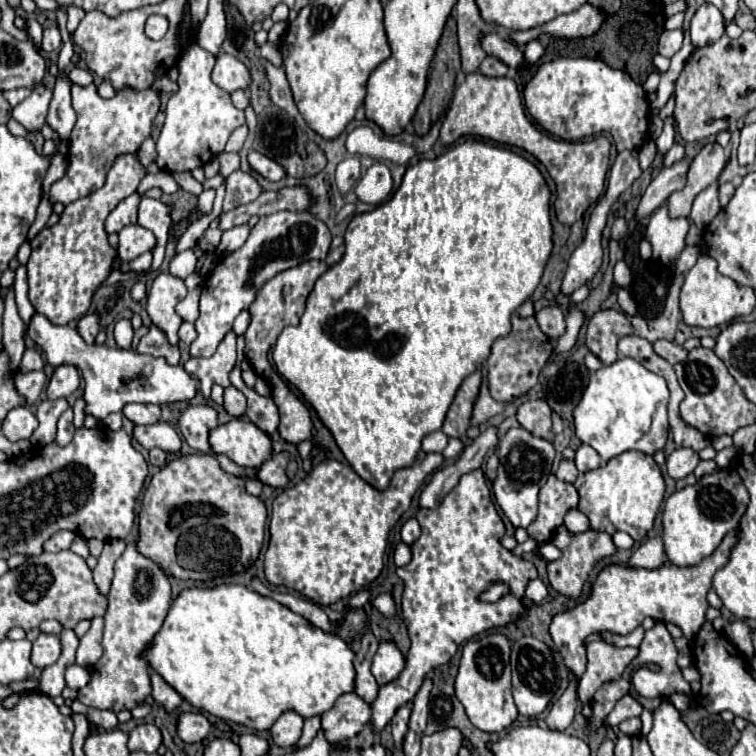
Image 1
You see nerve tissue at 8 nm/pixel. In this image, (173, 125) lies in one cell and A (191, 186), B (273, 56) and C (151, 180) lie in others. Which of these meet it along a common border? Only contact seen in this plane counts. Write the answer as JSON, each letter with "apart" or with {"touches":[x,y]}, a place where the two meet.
{"A":{"touches":[178,171]},"B":"apart","C":{"touches":[161,169]}}

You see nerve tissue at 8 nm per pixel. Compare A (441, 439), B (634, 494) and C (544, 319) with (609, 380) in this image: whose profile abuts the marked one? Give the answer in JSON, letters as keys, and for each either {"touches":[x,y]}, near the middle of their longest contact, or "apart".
{"A":"apart","B":{"touches":[627,451]},"C":"apart"}

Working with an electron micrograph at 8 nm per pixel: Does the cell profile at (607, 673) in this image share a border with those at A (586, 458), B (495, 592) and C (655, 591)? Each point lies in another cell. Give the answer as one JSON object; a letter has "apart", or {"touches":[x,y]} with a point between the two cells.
{"A":"apart","B":"apart","C":{"touches":[585,660]}}

